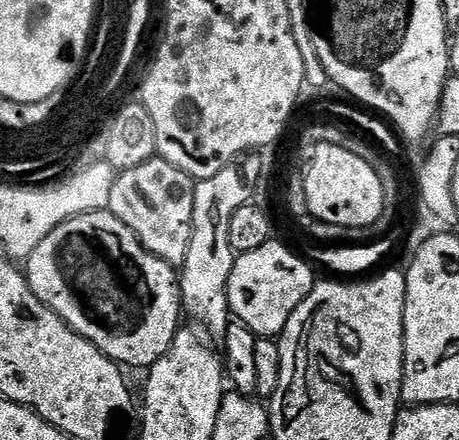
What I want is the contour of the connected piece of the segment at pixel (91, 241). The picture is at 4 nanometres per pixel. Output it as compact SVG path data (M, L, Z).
M91 210L89 214L80 214L77 218L72 218L68 222L63 222L58 228L54 228L54 232L50 232L50 236L46 236L46 240L42 240L42 244L38 244L38 248L34 248L34 252L26 259L26 273L34 296L38 296L38 300L42 300L42 304L46 304L50 310L53 310L80 337L93 342L107 358L117 364L123 364L125 367L151 368L172 347L176 331L181 329L182 303L177 267L151 254L140 243L138 236L134 236L134 232L130 232L130 228L126 228L126 224L122 224L122 220L118 220L118 216L108 213L107 210Z

